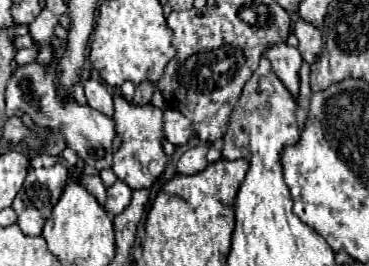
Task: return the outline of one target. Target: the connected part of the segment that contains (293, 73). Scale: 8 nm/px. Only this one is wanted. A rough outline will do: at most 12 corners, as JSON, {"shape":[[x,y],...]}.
{"shape":[[285,41],[271,43],[263,55],[275,75],[297,97],[299,51]]}

